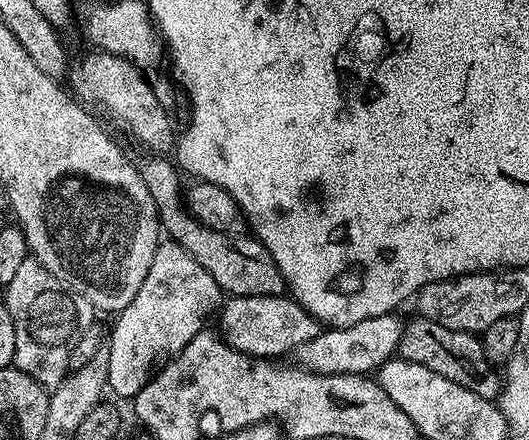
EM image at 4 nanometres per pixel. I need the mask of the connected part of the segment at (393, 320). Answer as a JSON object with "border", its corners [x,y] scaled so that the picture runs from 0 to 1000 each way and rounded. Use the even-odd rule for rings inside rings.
{"border":[[[752,709],[730,711],[698,725],[682,725],[682,734],[626,743],[616,752],[607,752],[592,773],[565,791],[563,827],[590,848],[707,850],[716,832],[754,800],[754,782],[766,750],[766,732],[762,734],[754,718]]]}

